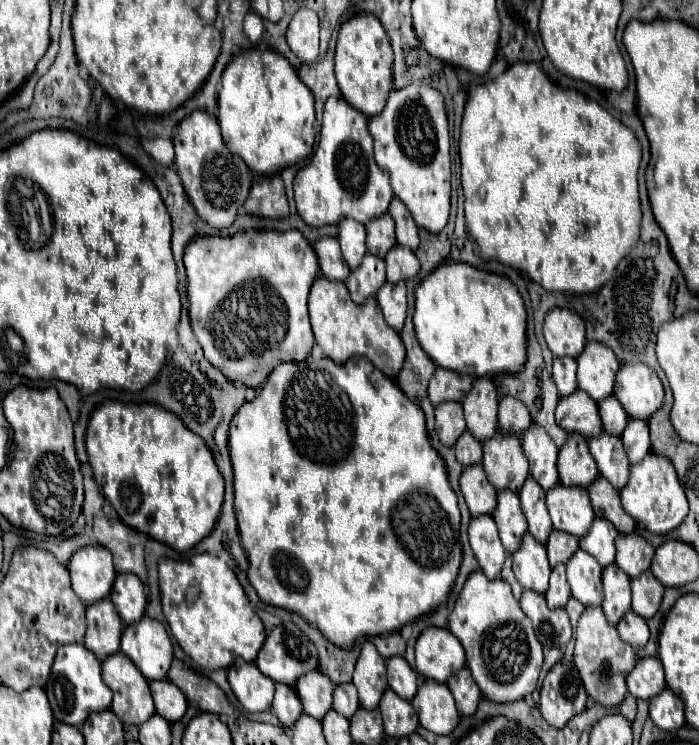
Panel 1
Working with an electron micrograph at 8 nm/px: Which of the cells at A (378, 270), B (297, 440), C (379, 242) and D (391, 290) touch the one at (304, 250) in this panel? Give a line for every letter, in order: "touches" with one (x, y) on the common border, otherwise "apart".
A: apart
B: touches (279, 365)
C: apart
D: apart

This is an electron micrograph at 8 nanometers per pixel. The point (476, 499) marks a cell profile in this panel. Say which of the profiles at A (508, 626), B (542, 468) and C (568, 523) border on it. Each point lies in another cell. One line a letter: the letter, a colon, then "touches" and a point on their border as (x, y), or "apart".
A: apart
B: apart
C: apart

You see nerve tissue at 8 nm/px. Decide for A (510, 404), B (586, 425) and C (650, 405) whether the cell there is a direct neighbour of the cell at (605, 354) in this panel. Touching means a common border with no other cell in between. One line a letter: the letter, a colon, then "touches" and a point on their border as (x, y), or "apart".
A: apart
B: touches (588, 394)
C: touches (614, 378)

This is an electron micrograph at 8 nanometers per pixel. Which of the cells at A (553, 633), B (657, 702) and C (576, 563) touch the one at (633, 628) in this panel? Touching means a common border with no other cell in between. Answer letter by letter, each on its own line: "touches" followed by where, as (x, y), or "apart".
A: apart
B: apart
C: apart

